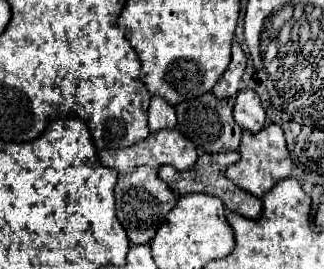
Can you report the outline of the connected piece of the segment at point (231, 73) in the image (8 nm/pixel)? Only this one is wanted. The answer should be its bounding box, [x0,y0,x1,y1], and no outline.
[213,42,247,98]

